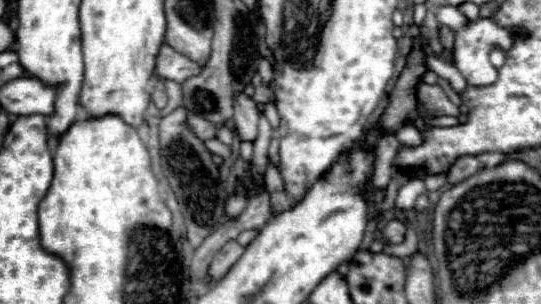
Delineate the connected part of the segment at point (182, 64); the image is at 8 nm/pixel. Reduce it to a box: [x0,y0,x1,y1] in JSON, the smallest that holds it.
[155,44,201,82]

